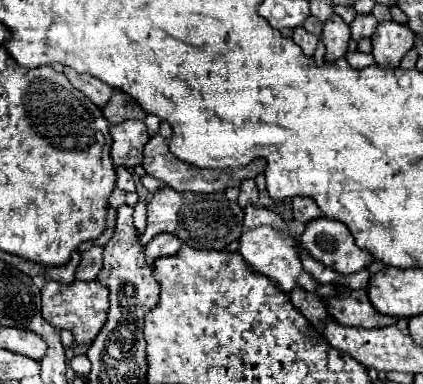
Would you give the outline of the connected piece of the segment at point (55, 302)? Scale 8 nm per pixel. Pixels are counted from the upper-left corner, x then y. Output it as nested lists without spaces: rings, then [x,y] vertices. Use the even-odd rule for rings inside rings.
[[[46,280],[42,288],[42,316],[56,330],[70,330],[74,334],[76,344],[90,344],[100,328],[106,322],[108,314],[108,288],[100,282],[72,282],[72,284],[56,284],[56,280]]]

